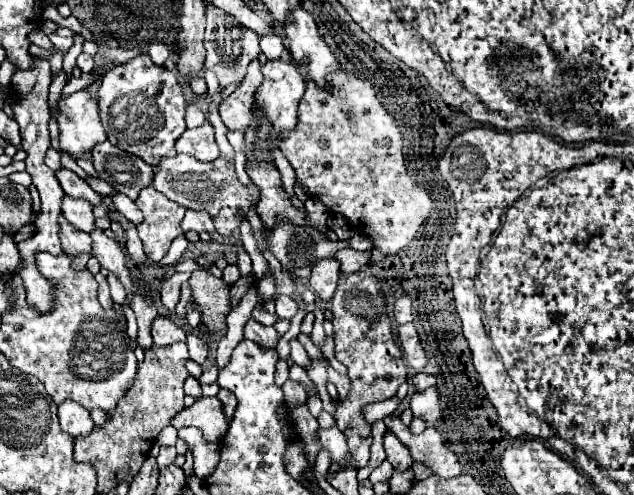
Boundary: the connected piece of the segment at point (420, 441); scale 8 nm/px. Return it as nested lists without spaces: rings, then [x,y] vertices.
[[[394,415],[386,417],[384,423],[410,449],[414,461],[424,463],[440,477],[458,477],[462,473],[458,457],[450,451],[449,444],[442,441],[442,435],[434,427],[428,427],[422,435],[412,435],[410,429]]]

